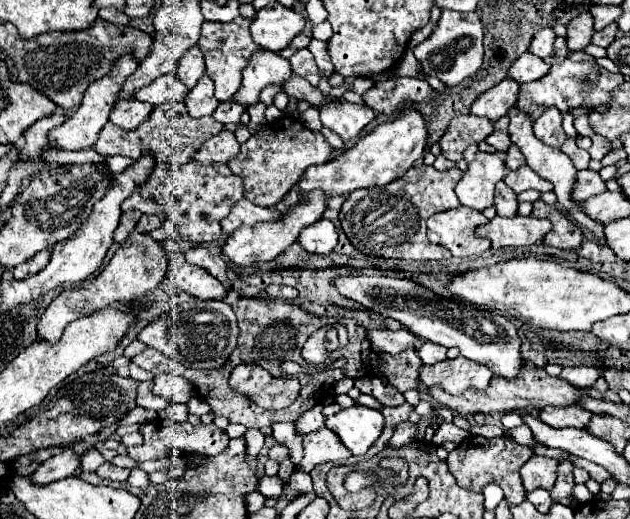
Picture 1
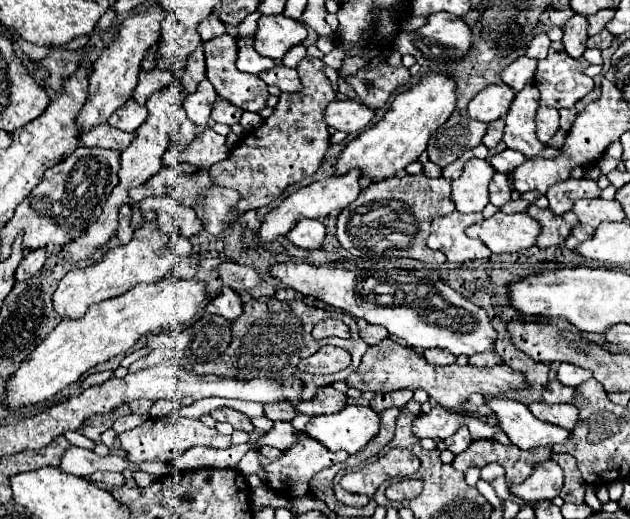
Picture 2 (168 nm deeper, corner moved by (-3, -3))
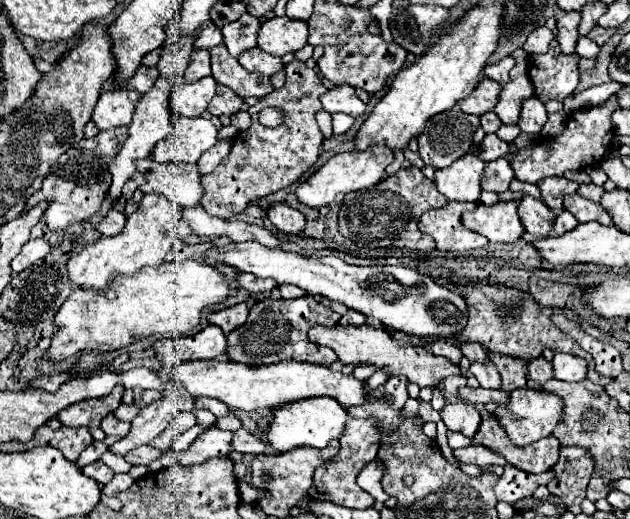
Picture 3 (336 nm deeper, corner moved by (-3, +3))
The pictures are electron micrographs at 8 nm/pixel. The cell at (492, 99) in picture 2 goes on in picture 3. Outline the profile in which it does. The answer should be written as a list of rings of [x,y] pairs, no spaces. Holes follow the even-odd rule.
[[[482,79],[478,83],[478,87],[464,99],[458,103],[458,107],[464,113],[472,113],[472,115],[482,115],[486,111],[492,111],[496,107],[496,97],[500,93],[500,85],[492,79]]]

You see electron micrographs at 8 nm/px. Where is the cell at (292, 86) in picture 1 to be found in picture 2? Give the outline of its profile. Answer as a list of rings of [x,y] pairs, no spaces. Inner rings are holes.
[[[284,65],[264,71],[264,75],[260,73],[260,79],[264,79],[268,85],[276,85],[280,91],[286,91],[286,93],[296,93],[302,87],[296,69],[288,69]]]

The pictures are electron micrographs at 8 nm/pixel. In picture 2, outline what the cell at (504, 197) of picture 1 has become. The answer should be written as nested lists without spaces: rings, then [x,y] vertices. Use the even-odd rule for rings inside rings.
[[[496,173],[494,179],[490,181],[490,203],[502,209],[502,205],[510,201],[510,195],[512,191],[508,187],[508,177],[504,173]]]

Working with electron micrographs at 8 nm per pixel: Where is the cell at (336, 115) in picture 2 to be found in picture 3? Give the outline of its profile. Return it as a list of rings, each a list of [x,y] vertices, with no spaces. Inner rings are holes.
[[[336,85],[330,91],[326,91],[320,99],[328,113],[346,113],[352,117],[360,117],[366,111],[366,105],[358,99],[354,87],[350,85]]]

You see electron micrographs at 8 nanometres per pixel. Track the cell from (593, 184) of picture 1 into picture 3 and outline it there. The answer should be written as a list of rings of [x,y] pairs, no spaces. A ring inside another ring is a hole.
[[[546,177],[544,181],[538,181],[538,189],[540,189],[542,201],[552,211],[560,211],[562,209],[562,197],[568,193],[576,193],[578,183],[568,181],[564,177]]]

